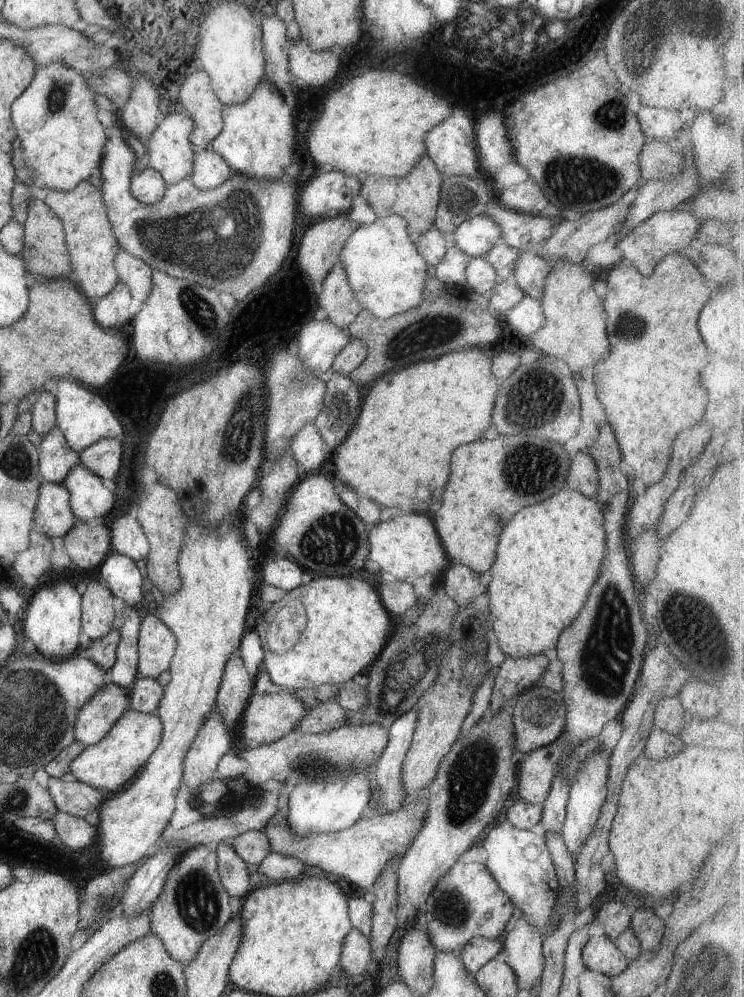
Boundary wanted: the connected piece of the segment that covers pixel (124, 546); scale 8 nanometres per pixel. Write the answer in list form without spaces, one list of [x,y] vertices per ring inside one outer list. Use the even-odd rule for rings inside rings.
[[[136,510],[116,518],[110,526],[111,551],[128,556],[134,562],[148,557],[150,543],[137,520]]]

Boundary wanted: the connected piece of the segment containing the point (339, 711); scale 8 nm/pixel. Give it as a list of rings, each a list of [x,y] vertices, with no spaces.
[[[330,700],[308,707],[296,728],[305,734],[330,733],[347,724],[347,712],[336,700]]]

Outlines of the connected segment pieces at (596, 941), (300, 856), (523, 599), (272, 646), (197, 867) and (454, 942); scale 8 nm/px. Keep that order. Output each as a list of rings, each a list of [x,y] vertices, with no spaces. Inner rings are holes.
[[[592,936],[581,951],[586,968],[610,978],[621,974],[629,962],[607,936]]]
[[[426,789],[408,799],[395,812],[384,815],[374,814],[361,817],[350,828],[336,833],[308,833],[301,835],[292,831],[287,822],[287,814],[277,812],[262,830],[268,838],[271,853],[282,854],[300,860],[313,871],[320,871],[329,877],[348,878],[360,894],[370,891],[383,868],[397,855],[406,853],[416,834],[423,826],[424,814],[428,807]]]
[[[565,488],[536,506],[522,508],[503,527],[491,580],[485,588],[491,628],[502,652],[511,658],[537,656],[556,647],[560,634],[579,616],[592,586],[600,576],[605,554],[603,515],[594,499]]]
[[[287,555],[280,558],[268,558],[264,564],[262,564],[262,580],[265,585],[272,585],[281,589],[286,590],[286,595],[279,601],[272,604],[270,612],[268,612],[268,622],[264,622],[260,626],[265,640],[265,652],[263,657],[263,668],[268,673],[272,683],[276,686],[280,686],[284,690],[290,692],[296,692],[300,689],[318,688],[323,685],[340,685],[346,683],[354,678],[354,676],[364,675],[366,670],[370,667],[370,664],[379,656],[380,652],[384,649],[390,636],[393,634],[393,628],[391,624],[391,616],[384,609],[376,590],[372,584],[368,584],[362,577],[353,575],[351,577],[328,577],[321,575],[314,575],[312,582],[302,585],[301,582],[302,568],[292,559],[288,558]]]
[[[198,845],[182,852],[176,866],[168,874],[162,892],[152,905],[151,933],[162,940],[174,961],[191,962],[207,940],[233,918],[235,906],[236,903],[220,883],[214,848]]]
[[[460,858],[437,881],[421,912],[426,915],[426,932],[434,949],[460,956],[467,972],[474,975],[502,950],[501,939],[515,906],[485,865],[466,864]]]

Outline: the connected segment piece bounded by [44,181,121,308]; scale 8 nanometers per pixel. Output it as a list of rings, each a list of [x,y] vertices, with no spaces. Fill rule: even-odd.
[[[83,181],[69,192],[50,189],[44,202],[63,225],[72,268],[69,279],[93,308],[119,282],[114,260],[121,247],[112,233],[101,191],[96,190],[89,181]]]

